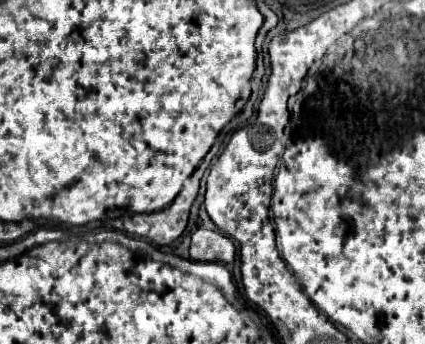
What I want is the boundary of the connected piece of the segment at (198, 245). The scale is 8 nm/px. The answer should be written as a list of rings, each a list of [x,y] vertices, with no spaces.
[[[198,229],[192,235],[190,245],[190,257],[194,261],[214,261],[214,263],[232,263],[234,261],[234,243],[218,233],[218,231],[206,231]]]

